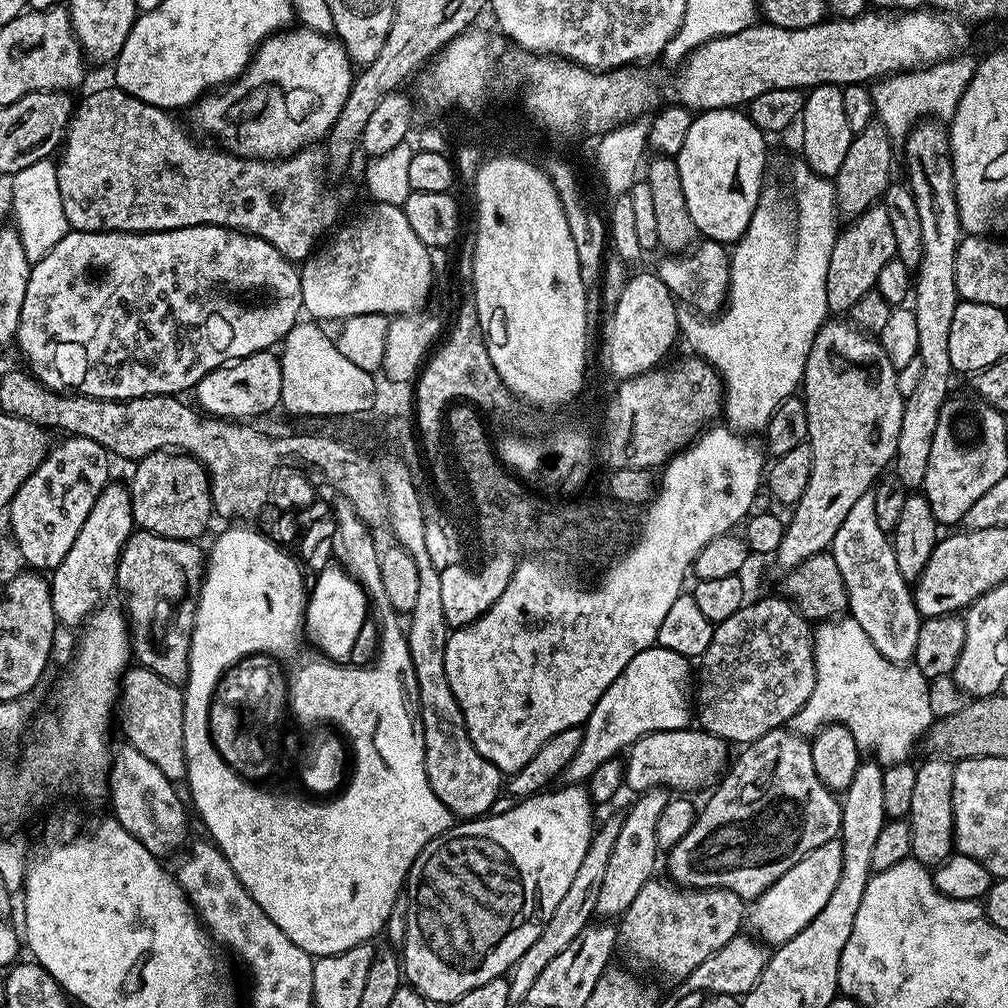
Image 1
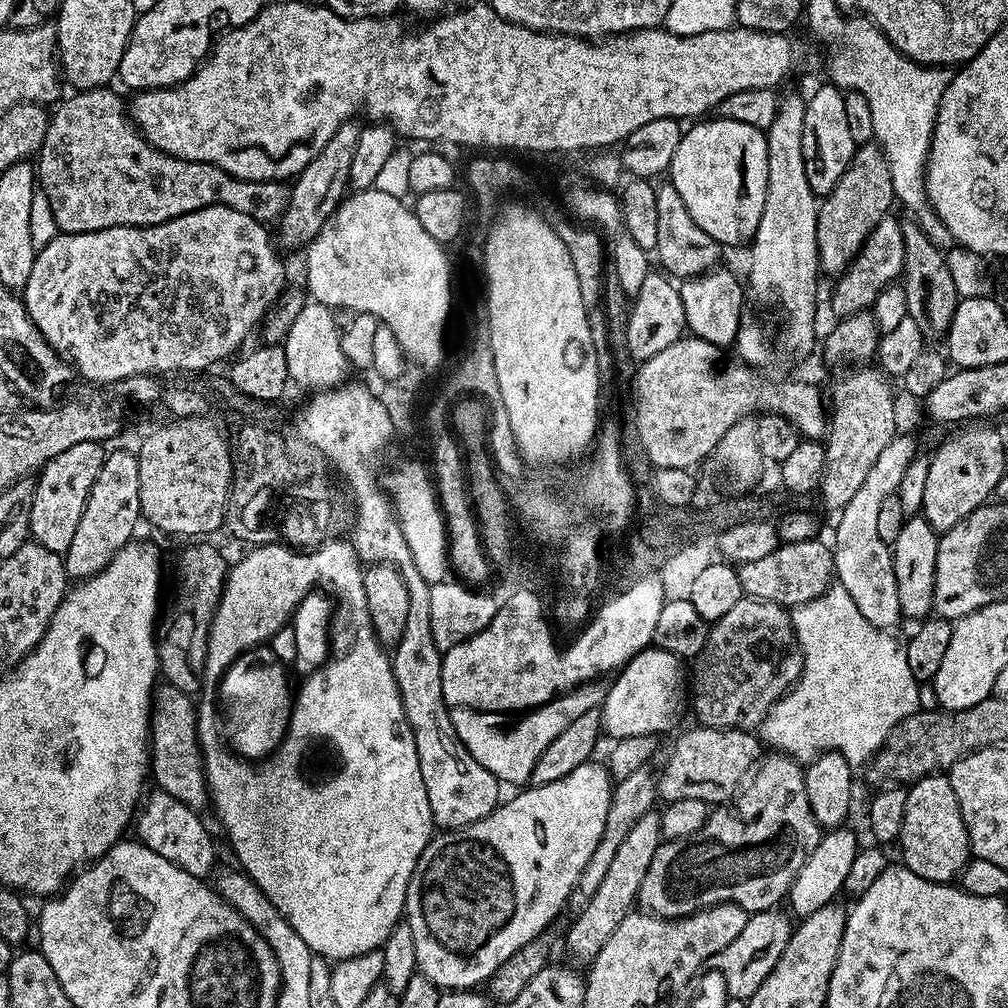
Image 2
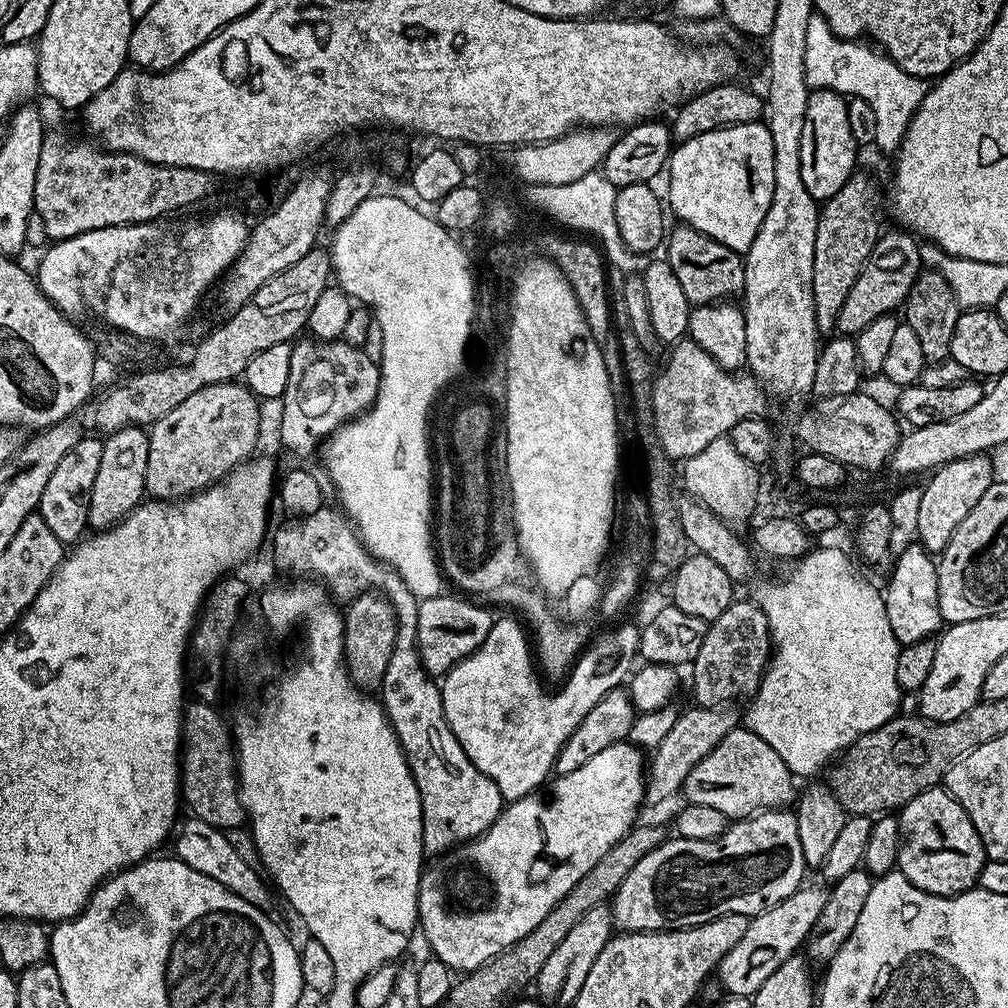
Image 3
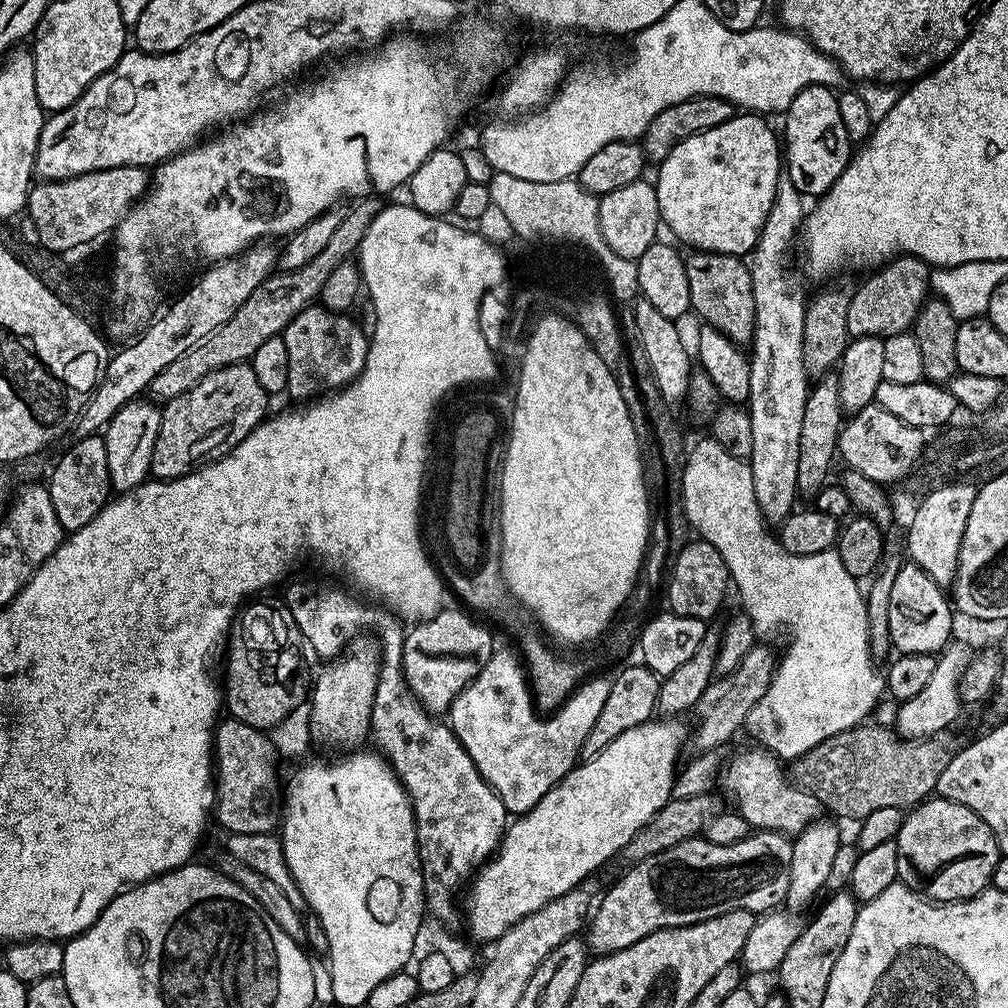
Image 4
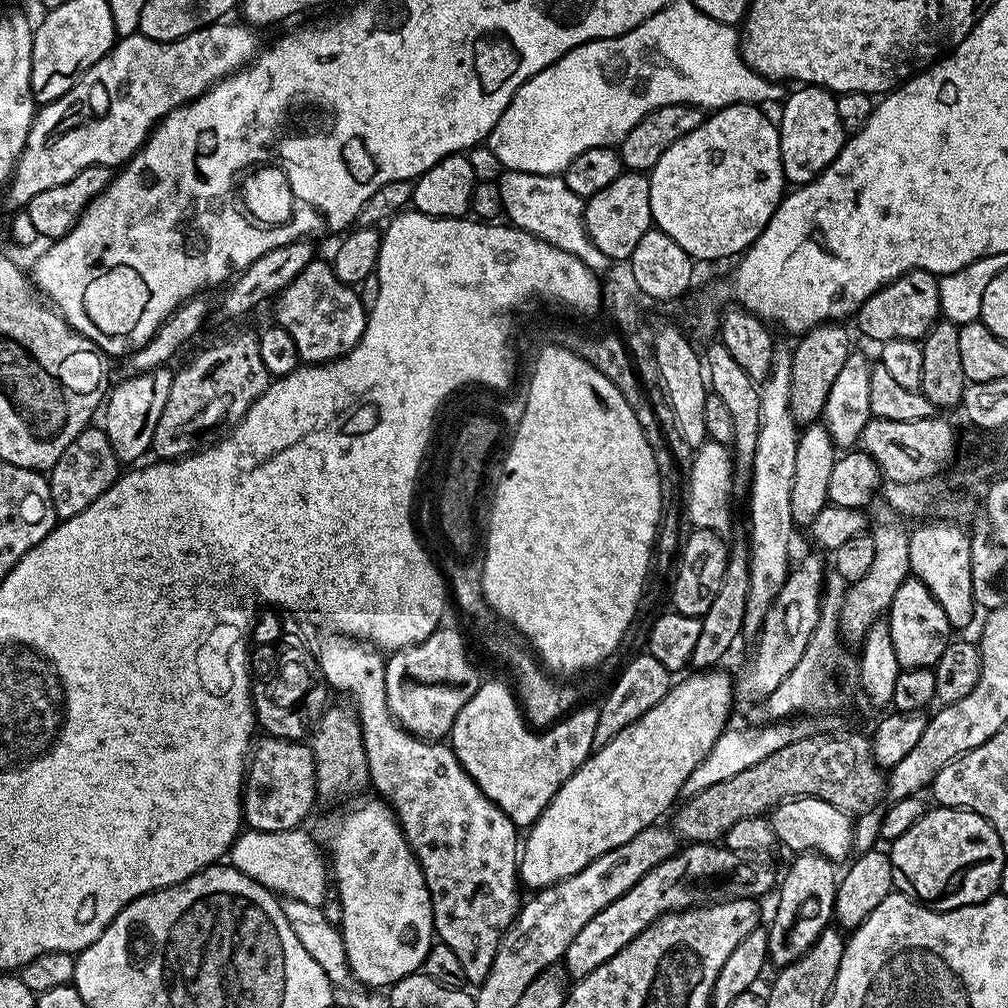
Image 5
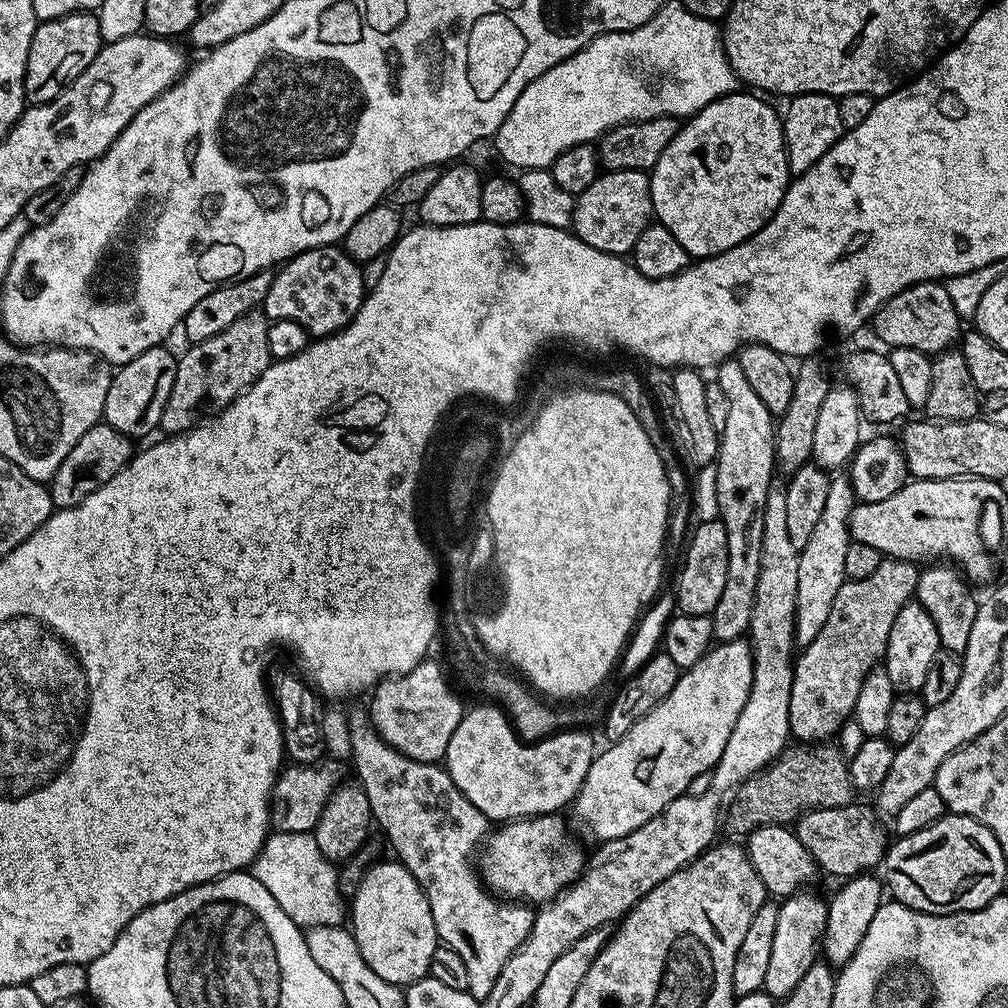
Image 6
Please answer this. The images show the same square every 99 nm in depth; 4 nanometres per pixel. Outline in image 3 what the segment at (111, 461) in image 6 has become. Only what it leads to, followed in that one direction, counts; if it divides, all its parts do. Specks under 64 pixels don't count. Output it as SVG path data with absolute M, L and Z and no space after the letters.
M103 439L80 440L78 446L74 446L74 450L70 450L70 454L62 458L62 462L58 462L58 470L50 474L50 482L46 482L46 490L42 490L38 514L46 518L50 530L65 546L75 545L88 528L90 490L94 490L94 478L98 474L98 465L102 462L103 449Z

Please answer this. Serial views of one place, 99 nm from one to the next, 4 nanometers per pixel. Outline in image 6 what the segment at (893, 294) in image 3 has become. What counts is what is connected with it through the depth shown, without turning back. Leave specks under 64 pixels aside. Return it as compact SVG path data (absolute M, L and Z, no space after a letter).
M935 280L915 284L912 288L894 294L876 311L870 321L870 328L889 349L909 348L929 354L944 352L953 347L962 336L962 319L950 300L945 285Z

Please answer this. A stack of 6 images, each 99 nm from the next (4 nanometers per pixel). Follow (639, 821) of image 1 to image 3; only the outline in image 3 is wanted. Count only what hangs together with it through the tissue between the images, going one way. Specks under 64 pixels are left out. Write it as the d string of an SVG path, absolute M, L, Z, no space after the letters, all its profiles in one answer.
M599 904L592 910L586 910L586 914L582 914L582 918L574 922L570 934L562 938L560 945L554 949L554 954L546 958L542 970L538 970L534 989L536 988L535 995L541 1005L548 1006L548 1004L556 1003L564 1004L564 1006L572 1005L574 998L578 998L578 990L582 990L582 985L590 974L590 966L594 966L598 954L602 954L606 942L611 940L613 935L612 909L608 904Z

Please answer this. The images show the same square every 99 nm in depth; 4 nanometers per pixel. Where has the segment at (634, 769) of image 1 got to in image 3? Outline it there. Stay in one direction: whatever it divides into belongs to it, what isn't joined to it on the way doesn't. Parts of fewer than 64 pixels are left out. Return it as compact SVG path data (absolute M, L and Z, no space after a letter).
M738 726L726 734L726 738L722 738L722 742L718 742L718 746L714 746L714 750L710 750L710 754L706 754L706 758L702 758L694 770L690 770L690 774L686 774L682 796L685 796L683 799L687 803L711 806L713 810L722 810L722 814L729 818L743 818L765 810L787 809L798 796L795 783L797 781L786 762L782 762L782 758L778 758L778 754L774 754L774 750L770 750L770 746L766 746L758 734L751 732L747 726Z

